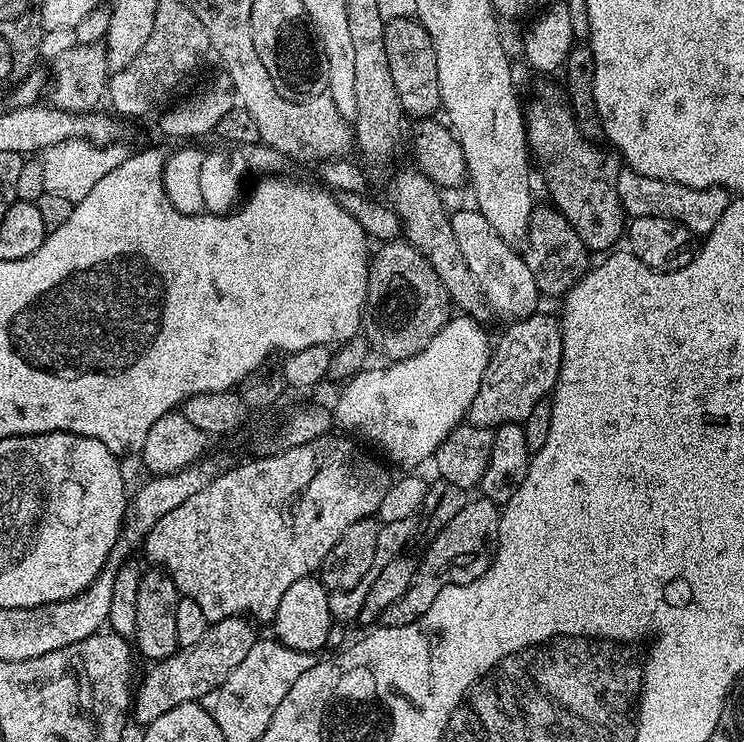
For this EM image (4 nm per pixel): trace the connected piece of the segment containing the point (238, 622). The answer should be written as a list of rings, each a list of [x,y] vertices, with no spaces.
[[[244,616],[217,620],[209,623],[206,634],[202,634],[195,646],[180,648],[168,660],[155,661],[149,667],[152,669],[145,674],[144,681],[141,684],[139,681],[135,689],[134,720],[140,726],[146,726],[154,722],[154,718],[162,718],[166,710],[174,710],[174,706],[199,702],[202,697],[213,695],[258,639],[251,626]]]

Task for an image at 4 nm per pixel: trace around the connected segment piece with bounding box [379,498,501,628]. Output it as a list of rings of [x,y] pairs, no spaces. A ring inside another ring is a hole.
[[[469,499],[462,510],[447,522],[445,528],[430,540],[424,557],[419,557],[410,590],[406,590],[406,594],[402,594],[398,602],[390,602],[390,606],[382,610],[379,623],[386,628],[410,626],[418,622],[422,614],[426,614],[426,610],[430,610],[434,598],[438,598],[438,590],[451,584],[465,584],[482,575],[496,552],[500,514],[501,509],[492,500]]]

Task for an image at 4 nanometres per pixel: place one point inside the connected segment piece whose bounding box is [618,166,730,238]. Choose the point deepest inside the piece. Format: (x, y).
(697, 209)

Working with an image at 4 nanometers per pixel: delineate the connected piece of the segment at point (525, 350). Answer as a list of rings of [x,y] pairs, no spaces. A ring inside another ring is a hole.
[[[540,310],[534,316],[527,316],[525,320],[518,320],[507,326],[509,328],[501,334],[500,341],[497,344],[495,341],[491,349],[486,374],[478,386],[478,394],[474,394],[474,402],[468,404],[466,420],[474,426],[495,430],[502,424],[523,424],[530,410],[534,410],[534,406],[538,406],[538,402],[556,387],[562,362],[562,330],[559,319],[555,315],[547,316],[544,310]]]

